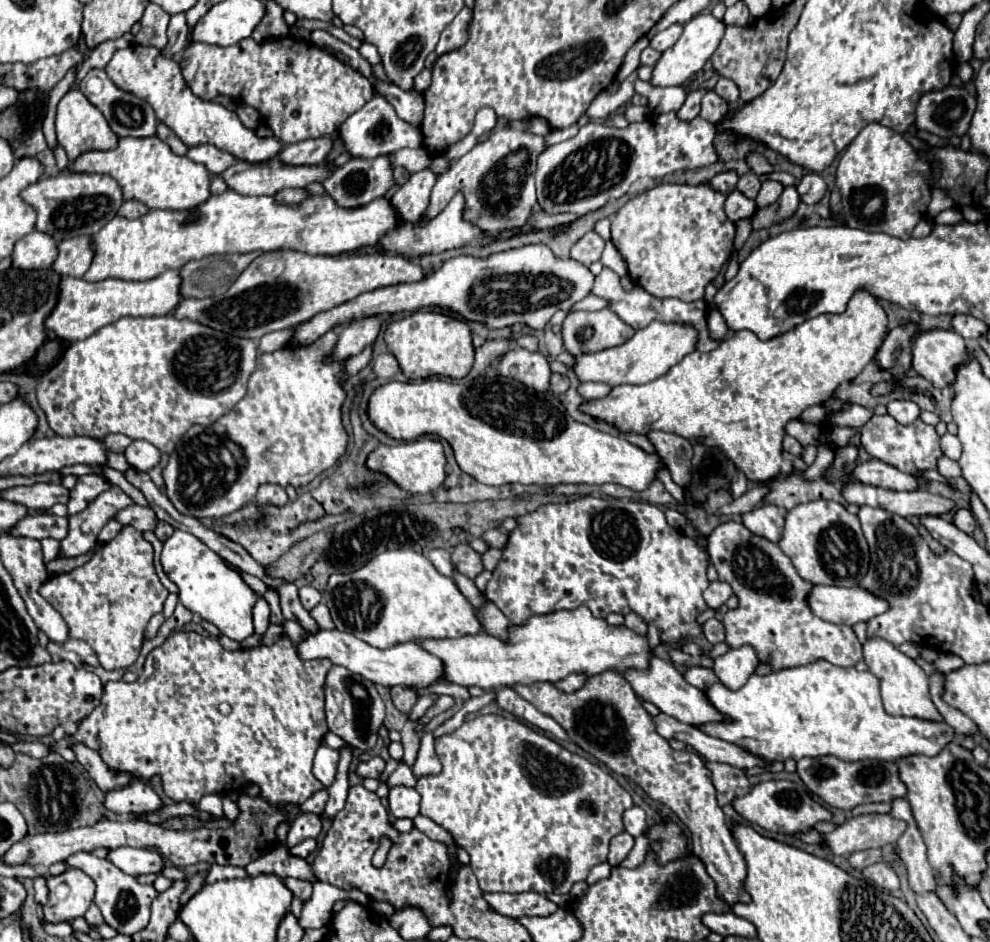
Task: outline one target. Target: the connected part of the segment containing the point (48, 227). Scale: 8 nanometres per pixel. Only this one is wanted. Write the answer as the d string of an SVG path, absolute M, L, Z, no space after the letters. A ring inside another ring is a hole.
M60 173L56 177L40 179L22 191L22 199L38 211L36 229L50 233L56 241L98 233L98 229L114 219L124 203L118 181L100 173Z

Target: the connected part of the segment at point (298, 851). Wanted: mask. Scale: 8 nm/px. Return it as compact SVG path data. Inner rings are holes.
M306 839L306 841L302 841L300 845L292 847L292 849L290 849L290 853L292 853L292 855L296 855L296 857L308 857L316 847L318 847L316 839Z

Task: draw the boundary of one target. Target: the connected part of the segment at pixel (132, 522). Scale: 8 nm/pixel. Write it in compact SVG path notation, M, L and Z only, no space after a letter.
M130 505L126 509L120 509L114 515L114 519L138 531L152 531L156 525L156 513L150 507L140 507L140 505Z

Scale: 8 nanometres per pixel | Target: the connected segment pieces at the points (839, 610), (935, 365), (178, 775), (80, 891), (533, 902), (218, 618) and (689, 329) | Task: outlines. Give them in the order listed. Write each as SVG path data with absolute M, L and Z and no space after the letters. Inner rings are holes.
M816 585L808 597L808 603L824 621L854 625L868 621L890 609L888 601L874 597L874 593L862 587L824 587Z
M934 329L922 333L914 343L914 371L934 387L950 387L958 365L966 363L964 339L956 331Z
M180 631L174 633L172 637L168 637L164 641L164 645L160 645L158 649L152 649L150 655L146 657L146 665L142 675L138 677L138 681L134 683L124 683L124 681L108 681L104 685L104 697L102 703L80 723L78 731L74 735L68 737L70 743L84 743L90 749L98 751L100 757L104 759L104 763L108 767L114 767L118 771L126 771L132 773L134 777L142 777L142 779L152 779L154 775L160 777L164 793L174 799L176 803L180 801L188 801L192 805L198 805L198 801L208 795L208 793L242 793L246 787L250 785L258 785L260 787L260 795L270 801L272 805L300 805L304 803L312 793L320 791L324 785L312 775L312 759L314 753L318 749L318 745L322 743L324 735L328 733L328 725L324 719L324 681L326 681L326 673L332 667L330 661L302 661L298 657L298 651L294 649L294 643L290 641L290 637L282 635L276 643L272 645L258 645L252 649L238 649L238 651L226 651L218 639L214 637L204 637L200 633L194 631Z
M66 869L62 875L48 875L48 903L44 905L44 919L48 923L70 923L82 917L94 899L94 881L80 869Z
M484 893L484 899L500 913L508 917L524 917L524 915L536 915L536 917L548 917L558 909L552 901L548 901L540 893L520 893L520 895L510 895L510 893Z
M176 529L172 537L164 543L160 563L168 579L178 587L178 601L186 609L200 615L204 621L216 625L222 635L234 641L244 641L254 633L252 607L258 599L256 593L240 579L236 571L224 565L220 555L208 549L198 537Z
M652 321L648 327L638 329L632 339L628 339L618 347L580 355L574 371L580 381L602 381L608 383L610 387L624 383L642 385L662 377L672 365L676 365L678 361L682 361L682 357L692 353L696 349L696 343L698 343L698 331L692 325Z

